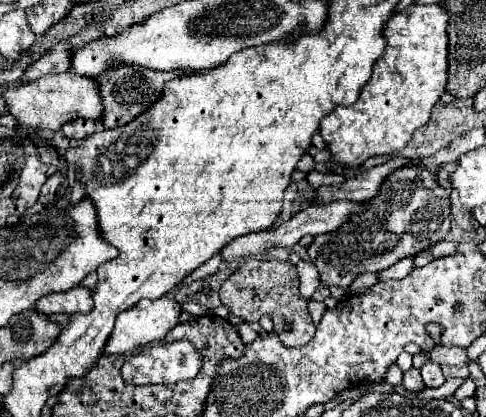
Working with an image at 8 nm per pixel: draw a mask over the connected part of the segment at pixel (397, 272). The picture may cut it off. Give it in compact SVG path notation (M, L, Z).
M410 256L410 258L400 260L400 264L388 268L388 272L378 272L378 278L380 280L400 280L400 278L408 276L412 270L414 270L414 258Z

